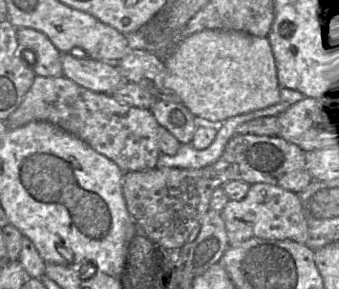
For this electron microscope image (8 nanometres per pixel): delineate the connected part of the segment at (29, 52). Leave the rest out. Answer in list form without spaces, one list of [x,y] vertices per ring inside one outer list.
[[[17,28],[17,40],[21,59],[36,76],[63,76],[62,53],[44,33],[30,28]]]

